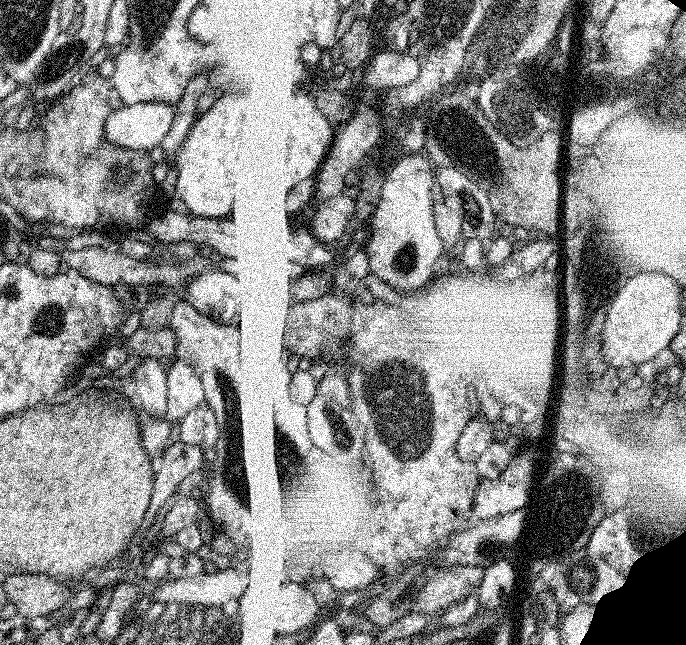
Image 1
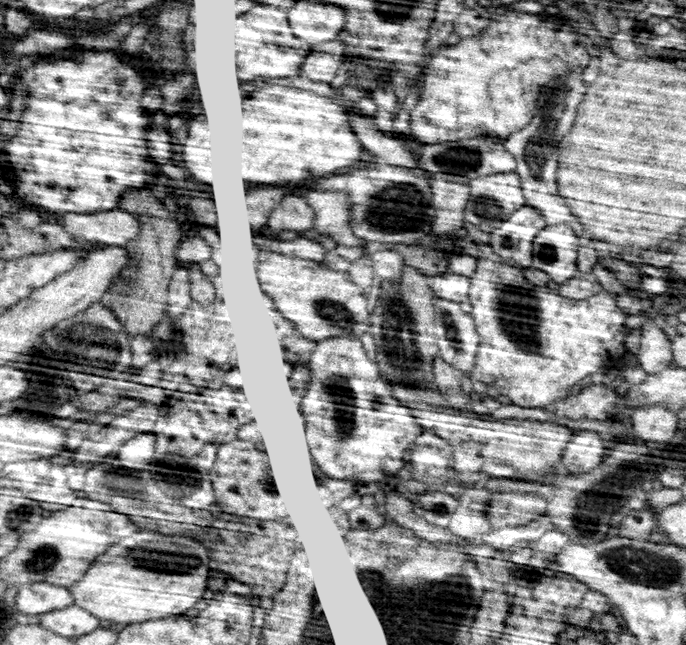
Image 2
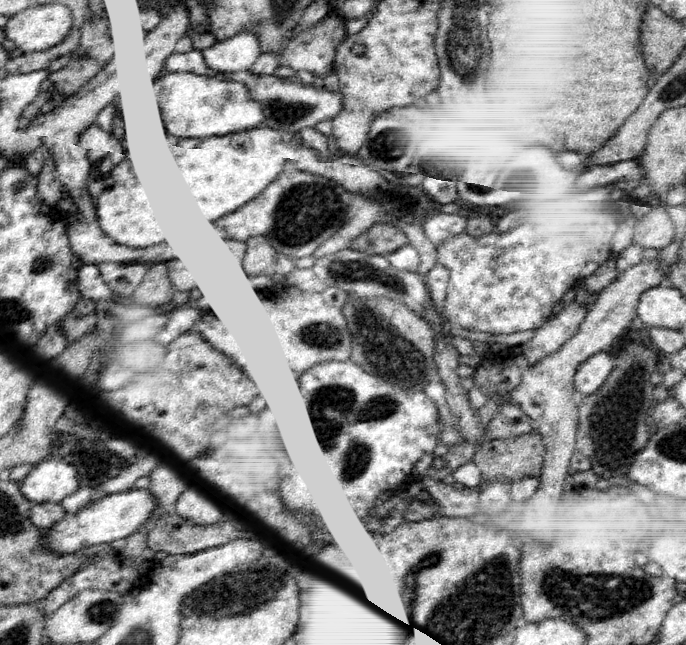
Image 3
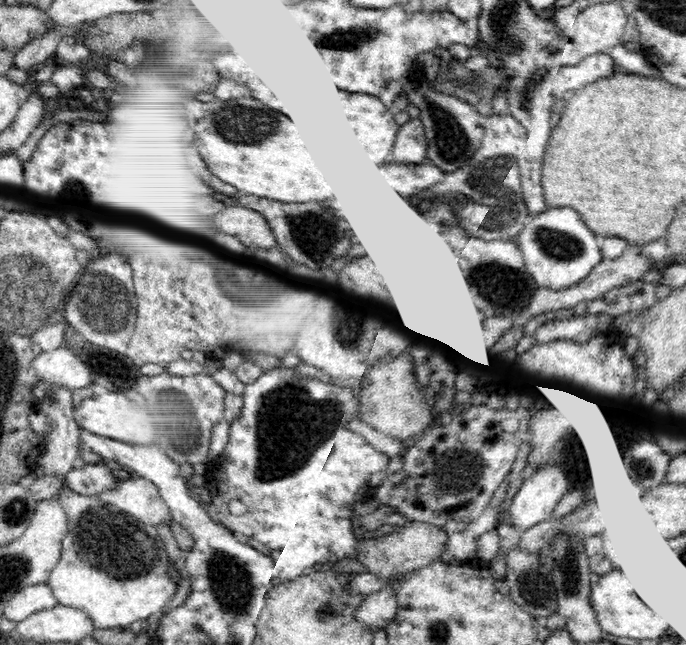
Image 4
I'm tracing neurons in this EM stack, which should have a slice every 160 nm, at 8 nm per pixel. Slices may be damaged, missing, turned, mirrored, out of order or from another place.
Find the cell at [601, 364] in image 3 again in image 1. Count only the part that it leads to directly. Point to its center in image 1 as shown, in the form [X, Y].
[349, 570]

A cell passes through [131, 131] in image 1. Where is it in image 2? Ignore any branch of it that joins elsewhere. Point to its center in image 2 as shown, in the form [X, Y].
[313, 22]

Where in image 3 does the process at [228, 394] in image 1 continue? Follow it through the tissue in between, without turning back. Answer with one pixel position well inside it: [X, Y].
[507, 282]

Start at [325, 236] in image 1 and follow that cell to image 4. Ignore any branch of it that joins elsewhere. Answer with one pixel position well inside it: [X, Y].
[248, 227]

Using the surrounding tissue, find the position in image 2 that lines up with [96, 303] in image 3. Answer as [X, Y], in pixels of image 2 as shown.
[174, 209]

